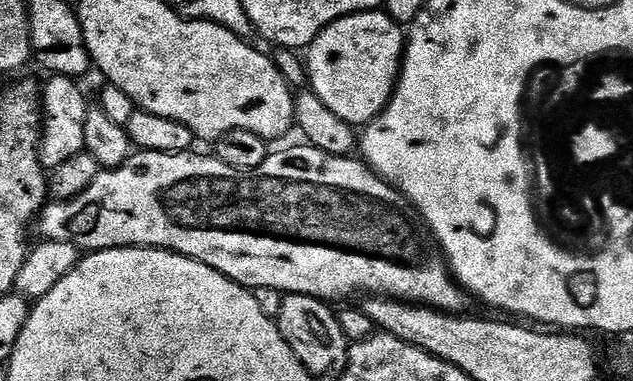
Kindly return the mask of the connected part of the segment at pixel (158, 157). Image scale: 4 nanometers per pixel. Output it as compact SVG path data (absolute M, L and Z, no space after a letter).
M299 143L289 149L269 152L262 167L239 169L222 163L219 157L209 155L203 157L197 151L186 153L149 153L147 151L133 152L128 160L122 162L116 169L104 169L86 187L83 193L69 196L65 200L62 211L54 211L54 227L61 223L68 224L74 232L80 233L78 245L81 250L95 251L97 249L122 249L125 245L151 247L153 249L171 249L173 253L181 253L187 257L195 257L202 263L216 266L216 270L225 273L232 281L252 289L263 286L266 289L281 289L281 294L301 293L311 297L319 297L321 301L336 303L339 297L348 297L351 293L368 293L364 295L387 295L405 303L419 303L433 309L459 314L460 309L470 300L469 294L458 284L450 272L450 266L438 252L429 230L419 216L413 215L414 206L399 189L390 181L385 181L379 173L373 171L363 160L349 155L339 157L313 145Z

